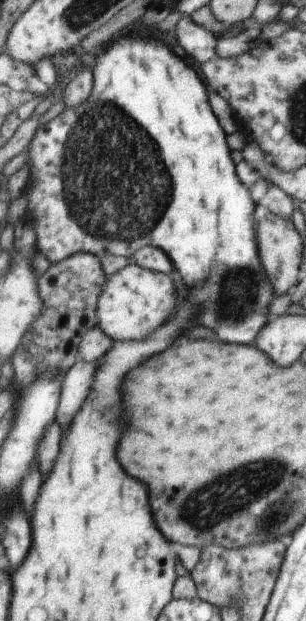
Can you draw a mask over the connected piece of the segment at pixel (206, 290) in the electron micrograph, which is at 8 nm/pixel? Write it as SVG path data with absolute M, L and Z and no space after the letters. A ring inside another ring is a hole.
M129 35L129 37L115 41L113 45L109 45L107 42L91 55L91 60L94 90L90 96L82 104L65 108L63 113L57 117L39 125L29 143L27 162L31 166L29 177L32 177L29 211L34 219L32 226L36 233L36 247L41 249L41 253L49 259L51 265L58 264L76 253L95 254L101 260L107 255L133 259L142 246L161 247L173 259L173 263L175 263L177 271L181 273L181 277L185 279L185 283L193 283L191 299L197 303L203 303L199 323L213 329L217 333L217 337L223 341L251 345L260 335L260 329L268 324L271 317L267 315L267 305L271 298L277 297L277 295L270 278L266 275L264 265L261 265L262 261L259 261L257 233L255 233L255 203L251 199L251 191L237 177L237 167L231 159L231 147L227 143L227 133L221 127L221 123L209 103L209 91L207 91L201 75L185 59L181 59L177 53L173 53L163 41L157 41L153 37L145 39L145 37ZM99 175L107 175L107 185L105 185L105 181L99 179Z

